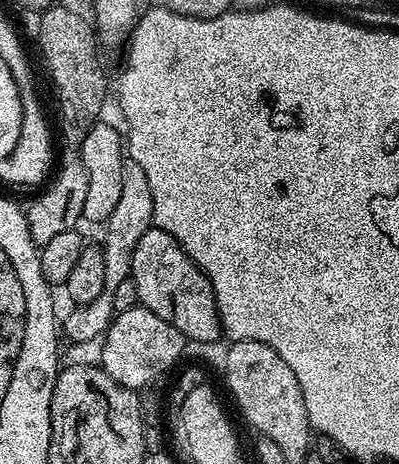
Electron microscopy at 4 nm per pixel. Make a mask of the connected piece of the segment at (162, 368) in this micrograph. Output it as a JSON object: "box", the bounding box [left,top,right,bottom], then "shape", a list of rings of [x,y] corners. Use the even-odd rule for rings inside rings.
{"box":[100,307,184,391],"shape":[[[135,307],[115,316],[101,338],[101,345],[100,368],[126,389],[139,391],[157,377],[168,374],[169,369],[181,359],[184,338],[175,325],[160,319],[160,315],[152,315],[152,311]]]}

